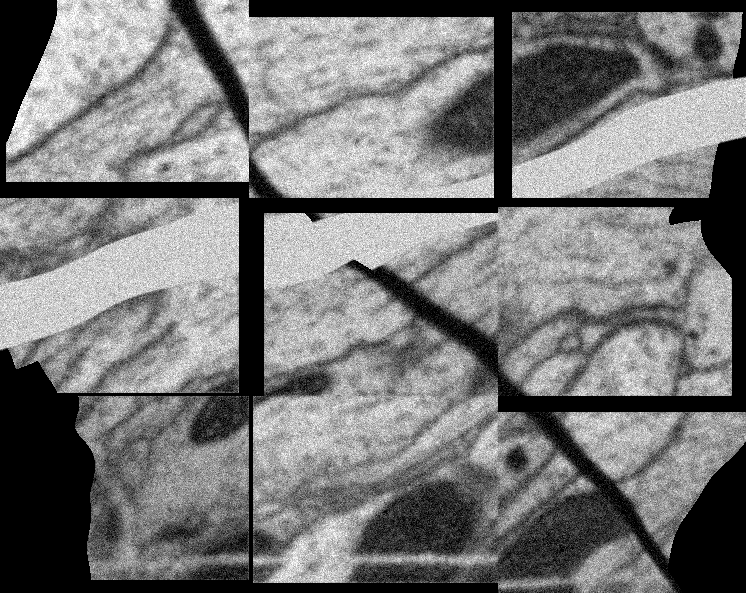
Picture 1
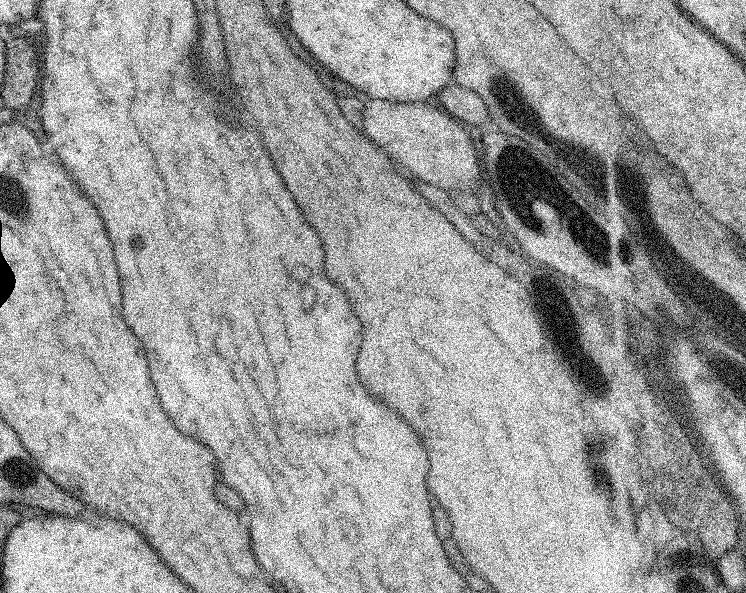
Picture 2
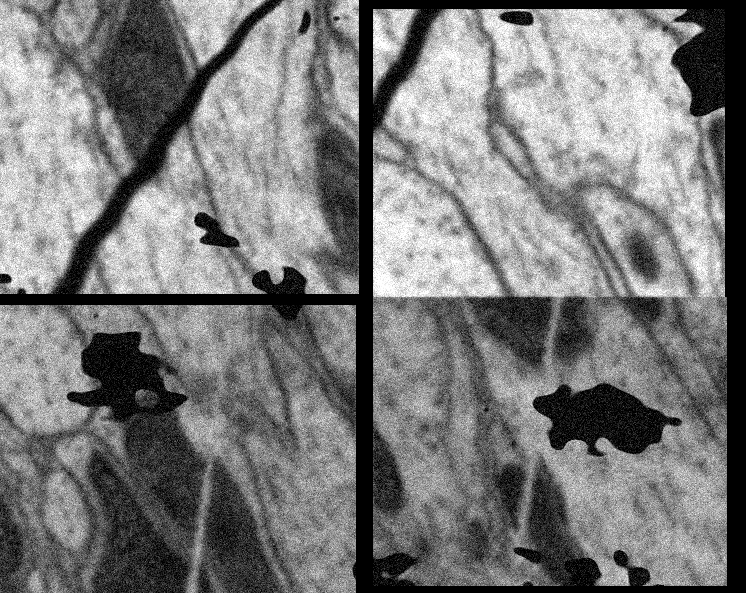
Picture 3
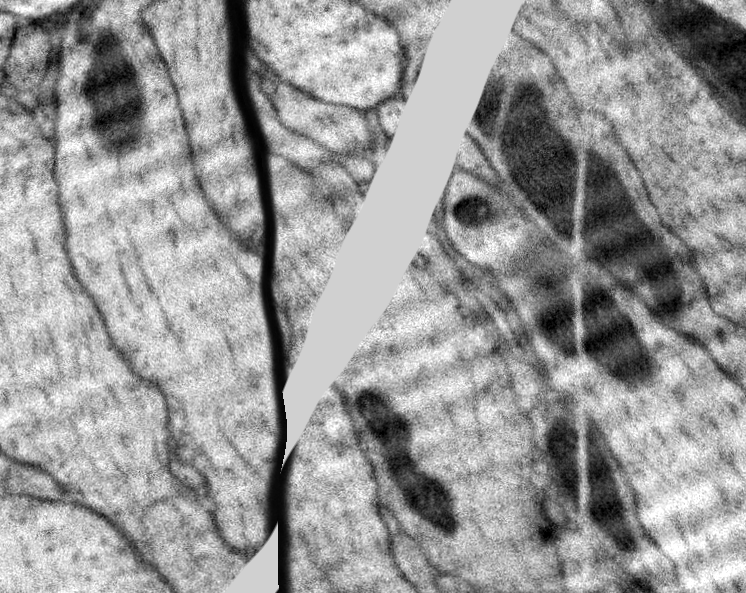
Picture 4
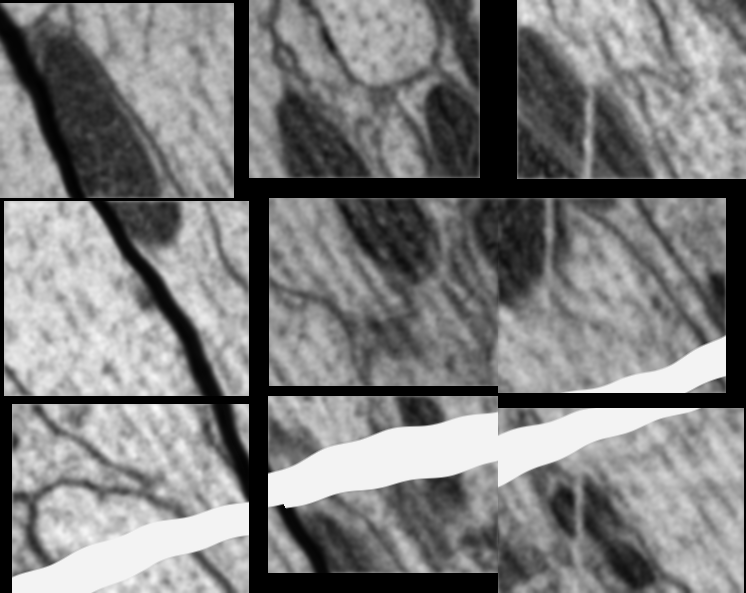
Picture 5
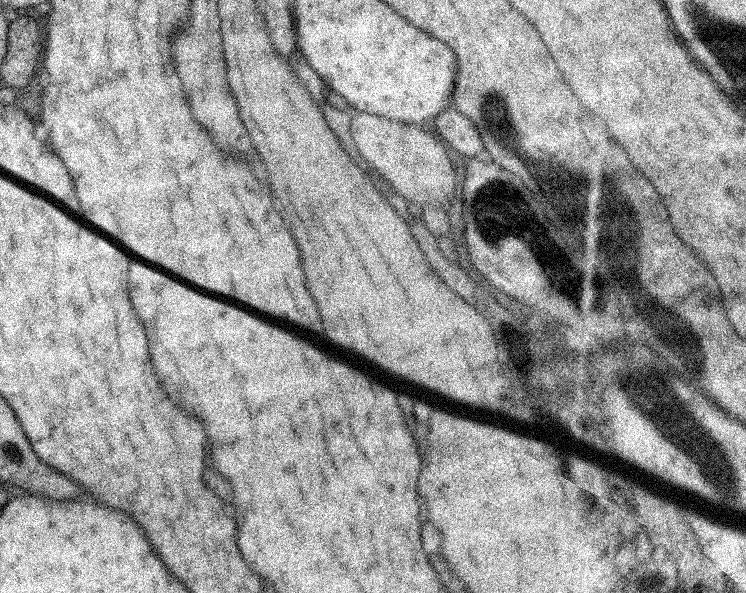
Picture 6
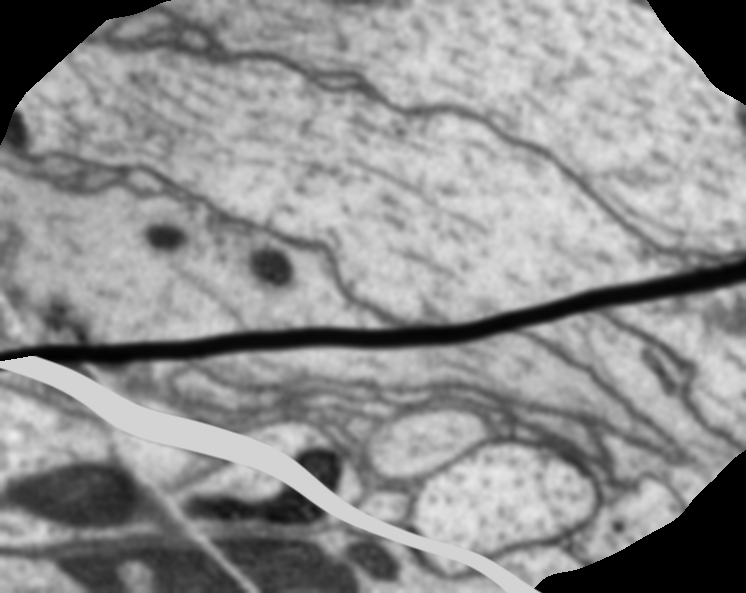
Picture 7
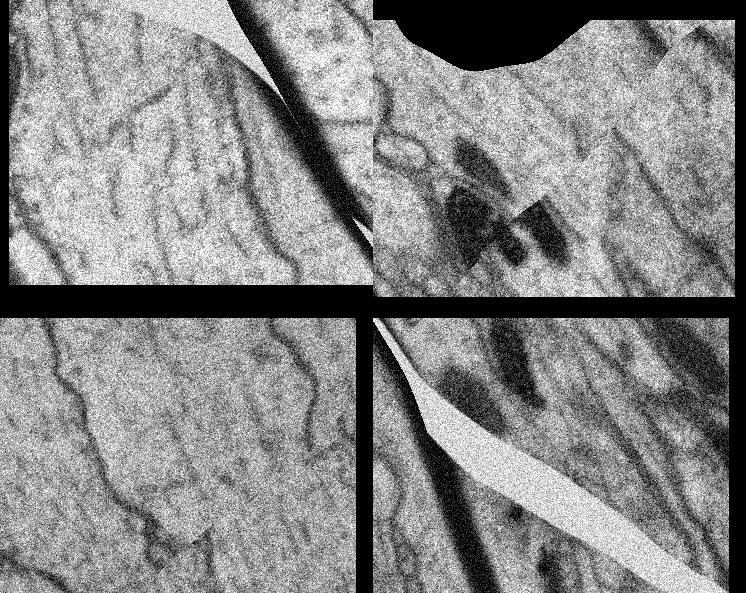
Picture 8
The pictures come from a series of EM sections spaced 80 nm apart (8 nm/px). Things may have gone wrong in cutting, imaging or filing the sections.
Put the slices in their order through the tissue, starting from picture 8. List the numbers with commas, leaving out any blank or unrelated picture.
8, 2, 6, 7, 4, 1, 3, 5

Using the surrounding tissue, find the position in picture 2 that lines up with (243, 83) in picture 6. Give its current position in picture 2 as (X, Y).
(251, 77)

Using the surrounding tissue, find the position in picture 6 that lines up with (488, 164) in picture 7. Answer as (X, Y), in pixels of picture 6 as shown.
(178, 312)

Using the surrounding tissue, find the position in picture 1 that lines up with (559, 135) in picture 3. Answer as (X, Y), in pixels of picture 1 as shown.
(220, 163)

